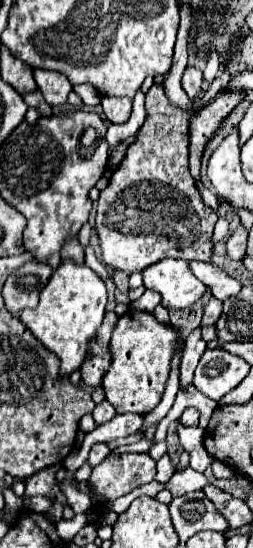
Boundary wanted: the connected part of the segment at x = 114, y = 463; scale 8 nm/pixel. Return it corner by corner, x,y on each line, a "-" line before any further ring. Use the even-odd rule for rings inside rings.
144,452
144,454
116,454
116,456
108,456
102,464
94,466
90,478
86,482
78,482
78,480
72,480
72,484
84,492
84,494
94,494
100,502
94,506
96,512
106,512
108,510
108,504
112,504
116,498
132,492
134,488
142,486
142,484
148,484
156,478
156,460

